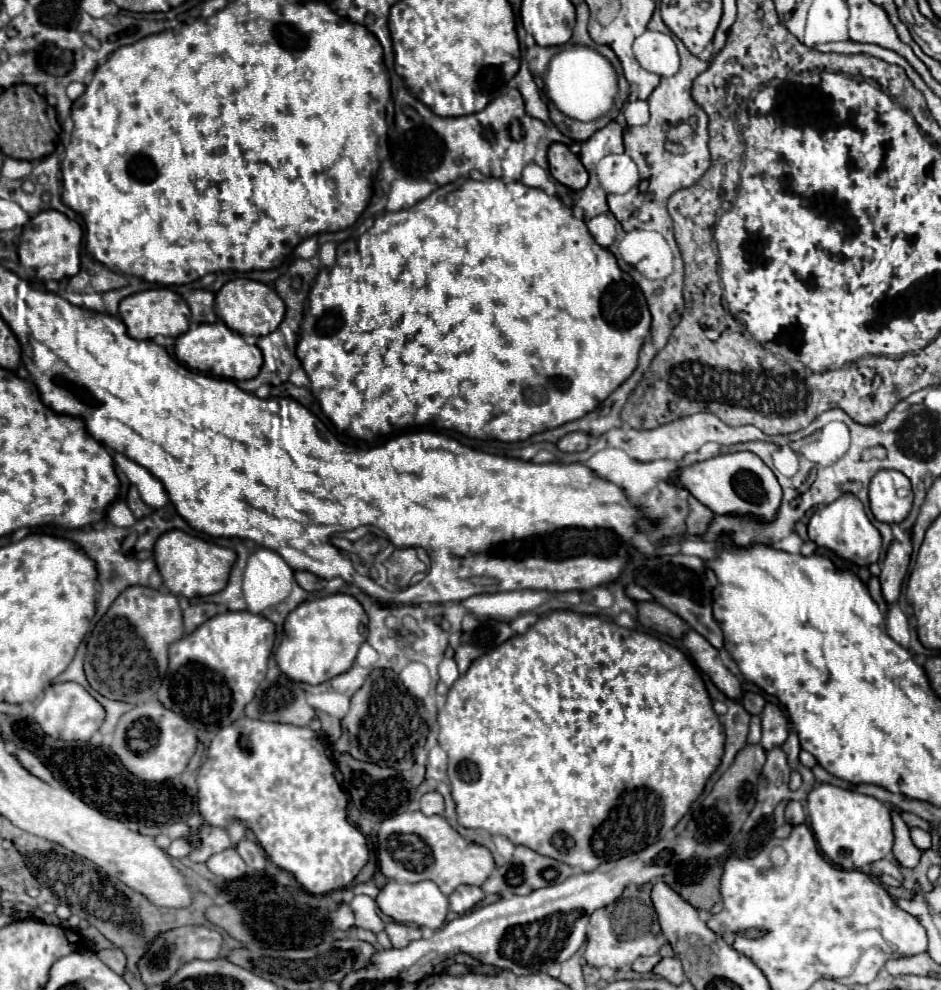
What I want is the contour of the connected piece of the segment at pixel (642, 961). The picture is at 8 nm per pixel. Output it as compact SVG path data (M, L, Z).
M652 955L652 957L640 957L640 959L636 959L634 961L634 965L632 965L632 969L636 971L636 973L650 973L652 971L652 967L656 965L660 961L660 955Z

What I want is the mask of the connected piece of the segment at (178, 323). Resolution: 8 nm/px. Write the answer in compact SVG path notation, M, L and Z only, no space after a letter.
M160 287L160 289L148 289L134 295L128 295L120 301L120 319L126 325L128 335L134 339L154 339L158 335L162 337L178 337L188 331L190 323L190 309L188 303L174 291Z

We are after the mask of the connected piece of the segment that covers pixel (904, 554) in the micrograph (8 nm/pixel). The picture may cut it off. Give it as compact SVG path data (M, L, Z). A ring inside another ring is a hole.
M910 537L906 543L894 541L886 553L886 559L882 563L882 573L880 573L880 585L882 585L882 595L888 607L892 607L898 601L900 587L910 563L910 553L912 553Z

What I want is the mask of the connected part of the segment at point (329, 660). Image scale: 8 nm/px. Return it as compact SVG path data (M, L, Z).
M334 593L334 595L326 595L326 597L318 597L318 599L300 603L286 617L284 631L286 631L286 635L283 636L274 652L280 671L286 673L294 681L302 681L302 683L310 683L310 685L320 685L320 683L324 683L324 681L340 675L340 673L346 673L352 667L352 663L356 659L356 653L358 653L358 647L368 637L368 615L364 613L362 605L352 595Z

